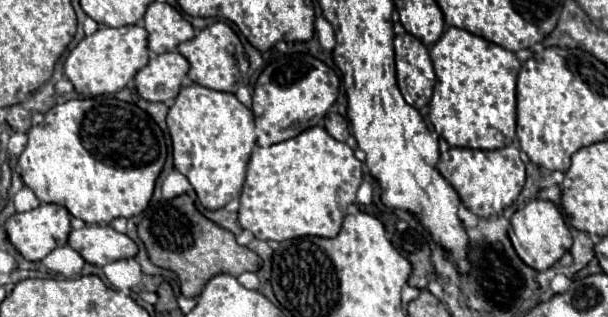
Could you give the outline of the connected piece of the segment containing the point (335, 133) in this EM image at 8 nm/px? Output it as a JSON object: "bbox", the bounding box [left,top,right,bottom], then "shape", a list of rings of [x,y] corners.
{"bbox":[325,114,349,142],"shape":[[[327,114],[325,116],[325,130],[339,142],[345,142],[349,136],[349,128],[347,128],[347,120],[339,114]]]}

